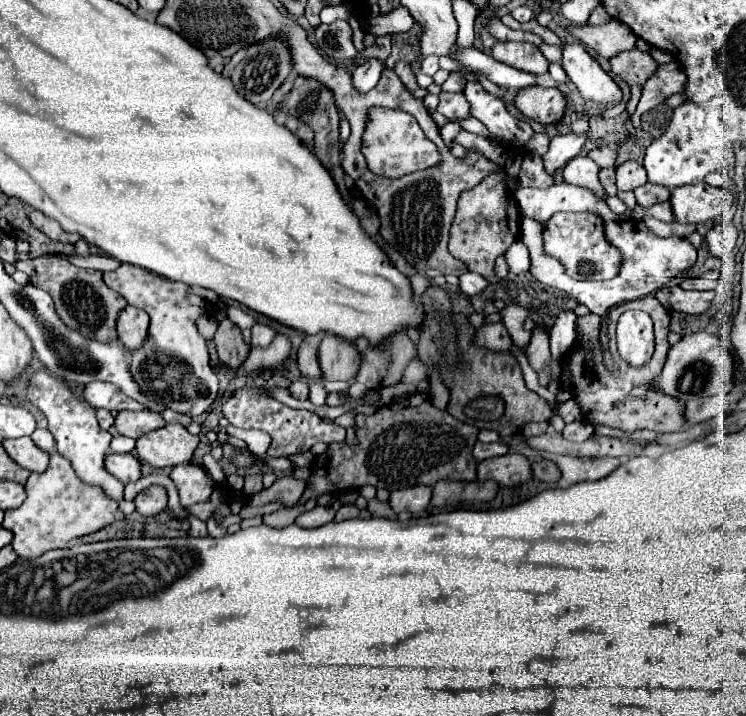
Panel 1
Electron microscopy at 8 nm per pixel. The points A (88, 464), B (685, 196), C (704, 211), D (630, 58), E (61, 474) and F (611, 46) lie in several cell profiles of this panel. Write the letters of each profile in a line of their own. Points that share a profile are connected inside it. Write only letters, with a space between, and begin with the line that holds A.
A
B C
D
E
F

